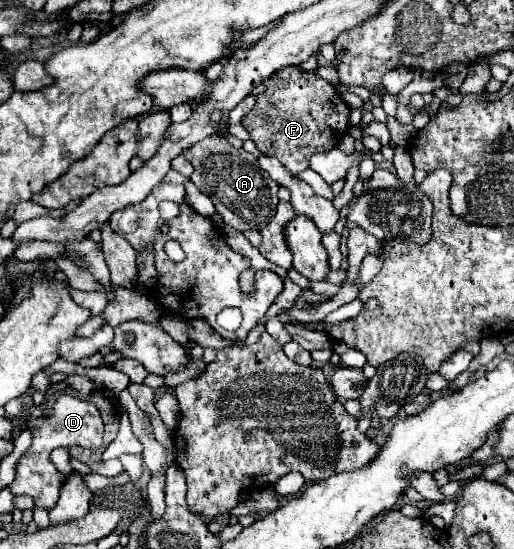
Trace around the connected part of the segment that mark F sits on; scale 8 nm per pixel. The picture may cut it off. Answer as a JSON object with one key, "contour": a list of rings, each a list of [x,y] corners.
{"contour":[[[287,66],[265,80],[267,90],[255,96],[253,110],[241,120],[257,150],[265,156],[281,160],[289,172],[301,174],[309,168],[309,160],[317,152],[327,152],[347,132],[349,106],[335,92],[335,86],[311,72],[303,72],[299,66]]]}

